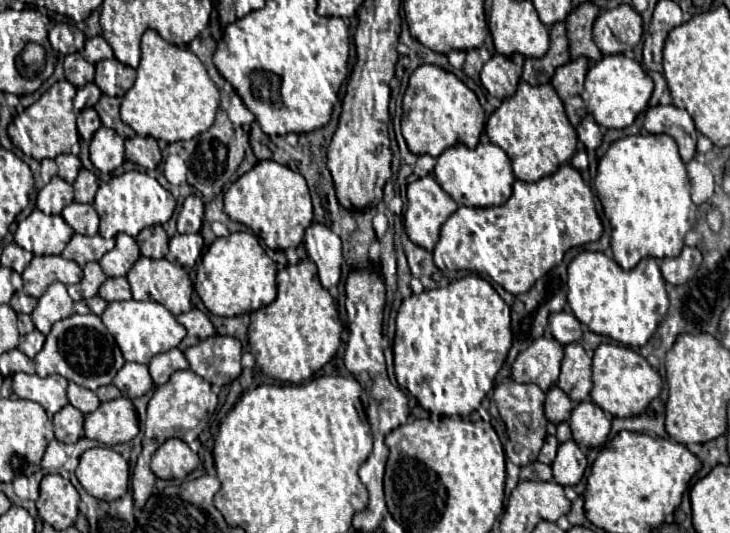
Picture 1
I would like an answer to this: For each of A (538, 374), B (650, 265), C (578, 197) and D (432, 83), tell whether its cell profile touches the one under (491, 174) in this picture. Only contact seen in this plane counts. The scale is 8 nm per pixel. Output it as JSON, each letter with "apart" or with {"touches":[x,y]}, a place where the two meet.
{"A":"apart","B":"apart","C":{"touches":[490,206]},"D":{"touches":[458,145]}}

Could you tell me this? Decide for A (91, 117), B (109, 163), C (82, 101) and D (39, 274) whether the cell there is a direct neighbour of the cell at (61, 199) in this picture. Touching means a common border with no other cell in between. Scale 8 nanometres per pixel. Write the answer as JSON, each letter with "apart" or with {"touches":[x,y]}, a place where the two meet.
{"A":"apart","B":"apart","C":"apart","D":"apart"}

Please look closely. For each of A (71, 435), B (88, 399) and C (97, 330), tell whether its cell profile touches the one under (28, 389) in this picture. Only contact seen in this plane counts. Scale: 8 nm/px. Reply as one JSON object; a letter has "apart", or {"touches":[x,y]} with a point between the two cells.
{"A":{"touches":[60,409]},"B":{"touches":[66,393]},"C":{"touches":[53,374]}}

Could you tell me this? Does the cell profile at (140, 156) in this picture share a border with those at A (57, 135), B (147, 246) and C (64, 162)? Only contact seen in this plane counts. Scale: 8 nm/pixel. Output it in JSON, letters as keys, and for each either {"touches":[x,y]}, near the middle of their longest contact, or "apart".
{"A":"apart","B":"apart","C":"apart"}

